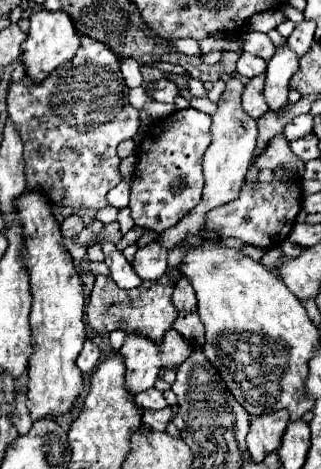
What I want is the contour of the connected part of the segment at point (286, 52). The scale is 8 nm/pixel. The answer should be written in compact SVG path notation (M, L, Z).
M289 46L275 50L275 56L267 62L267 82L265 82L265 102L269 110L277 112L287 106L289 80L299 70L299 56L293 54Z

